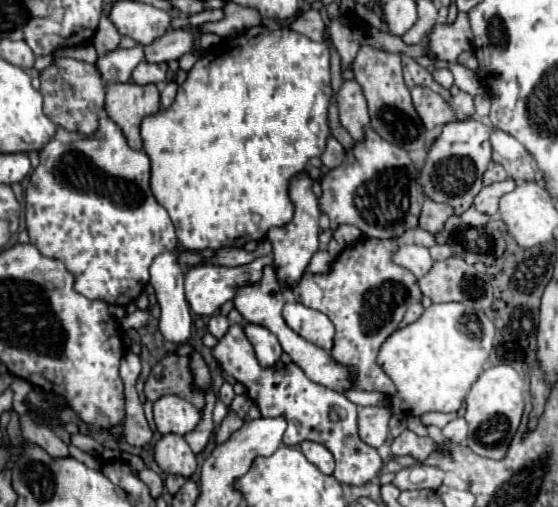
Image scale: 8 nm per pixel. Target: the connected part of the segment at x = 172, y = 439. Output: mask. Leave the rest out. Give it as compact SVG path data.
M177 434L161 436L161 440L155 444L155 462L165 474L179 474L185 478L189 478L197 468L195 454L185 438Z

